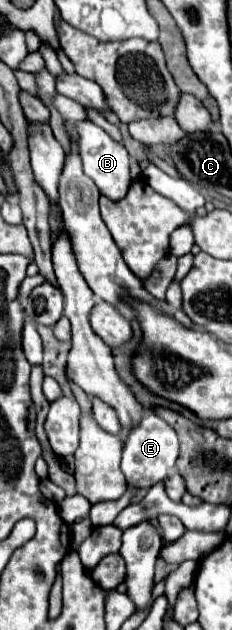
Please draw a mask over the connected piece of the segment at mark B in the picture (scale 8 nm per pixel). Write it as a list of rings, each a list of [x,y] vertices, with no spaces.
[[[76,122],[76,134],[78,134],[78,154],[82,158],[84,164],[84,172],[86,176],[90,176],[94,180],[94,184],[100,188],[100,192],[104,196],[108,196],[110,200],[120,200],[126,196],[128,186],[130,186],[130,154],[128,150],[116,142],[114,138],[108,136],[106,130],[102,130],[100,126],[96,126],[94,122]]]

